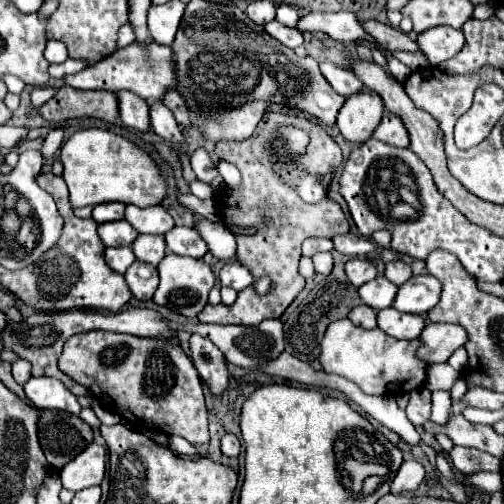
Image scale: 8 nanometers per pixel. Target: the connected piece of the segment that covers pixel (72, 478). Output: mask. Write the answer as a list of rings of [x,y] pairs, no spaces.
[[[89,444],[89,448],[85,448],[59,472],[63,488],[79,492],[83,488],[101,484],[105,476],[106,459],[107,453],[104,447]]]

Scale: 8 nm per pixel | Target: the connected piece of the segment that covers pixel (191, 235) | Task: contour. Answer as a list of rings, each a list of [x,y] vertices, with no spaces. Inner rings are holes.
[[[175,226],[165,234],[167,248],[173,254],[191,256],[191,258],[203,258],[207,252],[205,240],[189,226]]]

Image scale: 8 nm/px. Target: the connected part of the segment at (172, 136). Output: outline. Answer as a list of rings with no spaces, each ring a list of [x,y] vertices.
[[[155,102],[149,108],[149,122],[151,122],[151,130],[163,140],[169,140],[173,144],[181,144],[185,140],[181,128],[173,118],[173,112],[167,106],[163,106],[163,102]]]

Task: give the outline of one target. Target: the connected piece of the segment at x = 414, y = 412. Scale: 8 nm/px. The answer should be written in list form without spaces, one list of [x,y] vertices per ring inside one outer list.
[[[423,386],[421,390],[411,392],[411,400],[407,406],[407,418],[413,426],[423,426],[431,414],[431,392]]]

